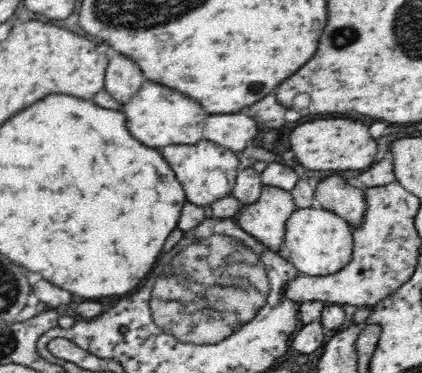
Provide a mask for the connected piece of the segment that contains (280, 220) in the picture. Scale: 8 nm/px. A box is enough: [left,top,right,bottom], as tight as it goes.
[234,184,295,251]

